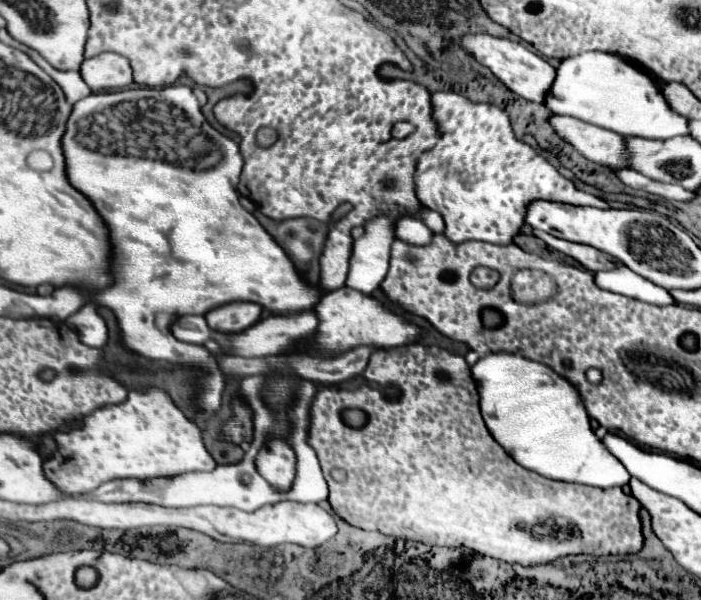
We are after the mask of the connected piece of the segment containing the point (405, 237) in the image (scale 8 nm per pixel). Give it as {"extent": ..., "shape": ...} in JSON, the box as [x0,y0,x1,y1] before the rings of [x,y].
{"extent":[395,216,435,246],"shape":[[[415,216],[401,218],[395,224],[395,238],[403,240],[407,244],[413,244],[413,246],[427,246],[433,242],[433,236],[435,236],[435,232],[429,230],[423,224],[423,220],[419,220]]]}

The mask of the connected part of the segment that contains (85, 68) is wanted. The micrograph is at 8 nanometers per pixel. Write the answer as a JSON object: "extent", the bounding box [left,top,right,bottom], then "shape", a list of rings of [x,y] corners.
{"extent":[81,52,133,92],"shape":[[[103,52],[85,60],[81,66],[81,76],[93,92],[125,88],[133,82],[129,60],[113,52]]]}

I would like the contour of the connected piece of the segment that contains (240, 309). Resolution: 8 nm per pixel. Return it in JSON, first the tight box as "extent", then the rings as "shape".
{"extent":[213,302,261,332],"shape":[[[231,302],[229,306],[219,306],[213,310],[213,330],[219,332],[241,332],[253,326],[261,316],[261,306],[251,302]]]}

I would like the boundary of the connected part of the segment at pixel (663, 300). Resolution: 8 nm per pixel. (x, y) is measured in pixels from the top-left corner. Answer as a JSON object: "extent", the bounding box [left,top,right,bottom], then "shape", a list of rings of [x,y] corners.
{"extent":[595,266,675,306],"shape":[[[617,266],[607,272],[595,274],[595,284],[609,292],[627,294],[631,298],[655,304],[655,306],[669,306],[675,304],[675,298],[661,286],[655,286],[653,282],[647,282],[645,278],[639,278],[635,272],[627,270],[627,266]]]}

